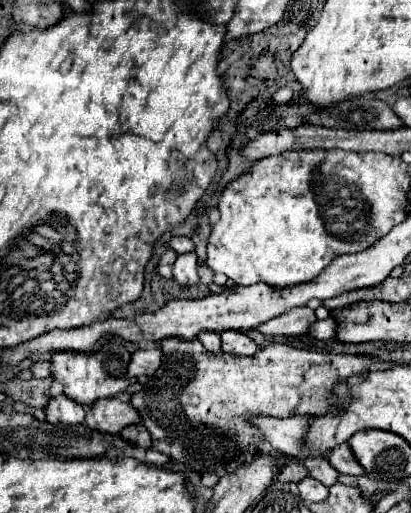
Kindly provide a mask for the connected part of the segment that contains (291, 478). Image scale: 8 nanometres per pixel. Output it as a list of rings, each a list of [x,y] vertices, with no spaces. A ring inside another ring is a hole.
[[[289,462],[281,472],[279,472],[279,476],[277,476],[277,480],[279,482],[299,482],[299,480],[303,480],[305,476],[309,476],[309,472],[305,470],[305,466],[301,464],[301,462]]]

